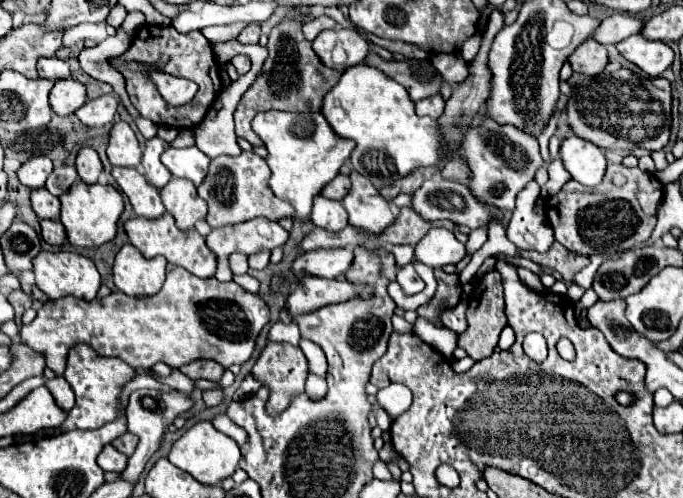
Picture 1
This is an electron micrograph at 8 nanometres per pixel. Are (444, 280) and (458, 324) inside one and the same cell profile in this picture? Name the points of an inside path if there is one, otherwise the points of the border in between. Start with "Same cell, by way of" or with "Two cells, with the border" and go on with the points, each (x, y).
Two cells, with the border (444, 327), (444, 324), (441, 320), (441, 316), (449, 308), (454, 308), (460, 302), (461, 299)

